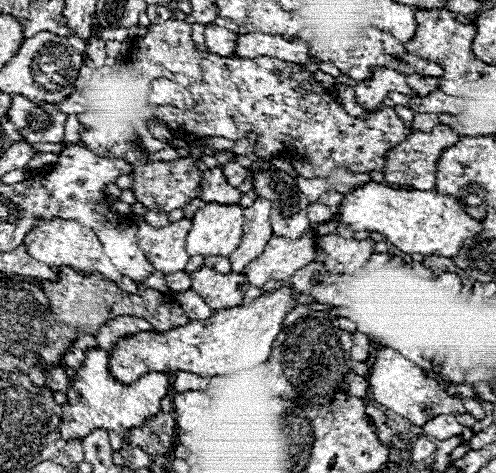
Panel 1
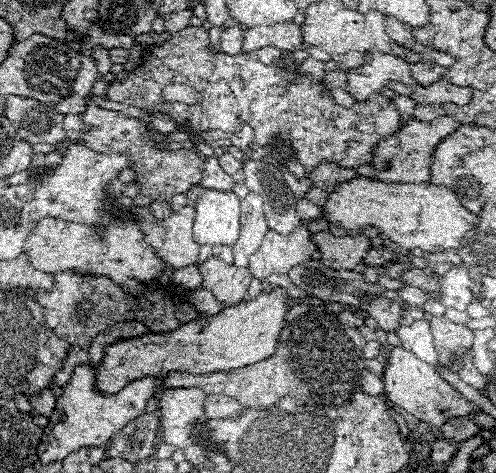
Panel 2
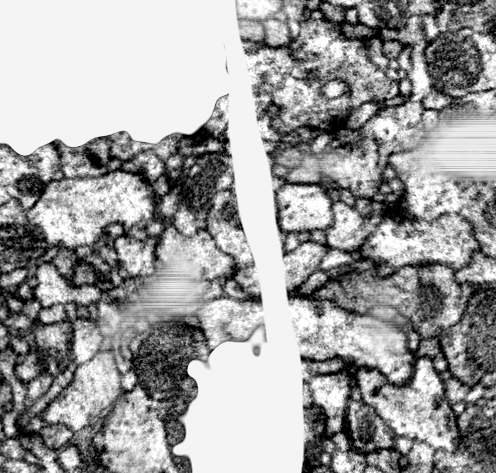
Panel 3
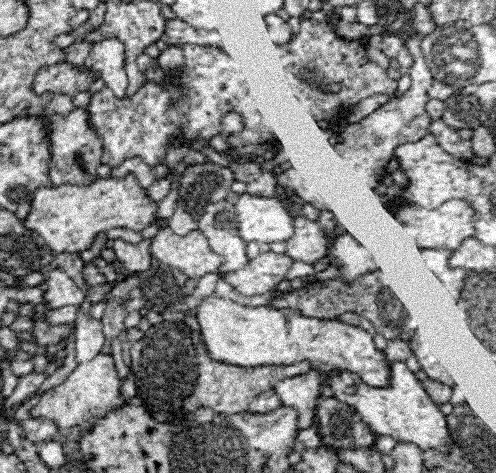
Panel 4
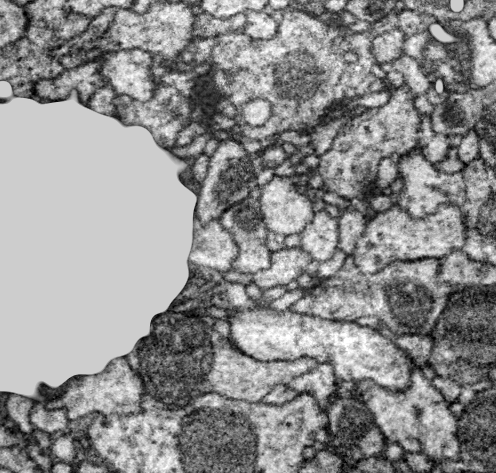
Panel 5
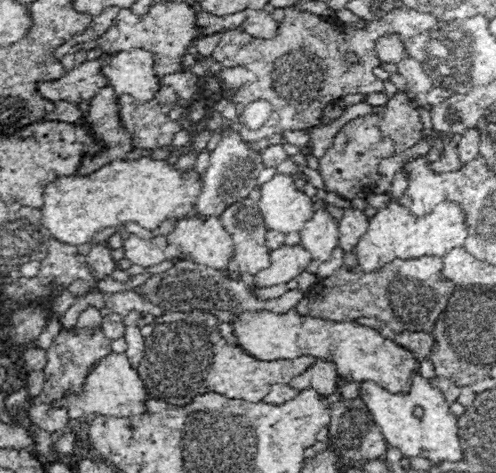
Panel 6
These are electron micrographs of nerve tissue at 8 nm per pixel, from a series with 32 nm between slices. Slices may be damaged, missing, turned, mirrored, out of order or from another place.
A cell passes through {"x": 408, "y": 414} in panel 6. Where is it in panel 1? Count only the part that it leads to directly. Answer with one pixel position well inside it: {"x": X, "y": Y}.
{"x": 102, "y": 399}

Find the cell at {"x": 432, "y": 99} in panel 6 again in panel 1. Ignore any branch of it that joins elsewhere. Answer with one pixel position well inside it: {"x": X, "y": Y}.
{"x": 76, "y": 104}

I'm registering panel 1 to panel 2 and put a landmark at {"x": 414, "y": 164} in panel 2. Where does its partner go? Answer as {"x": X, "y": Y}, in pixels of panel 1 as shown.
{"x": 419, "y": 171}

